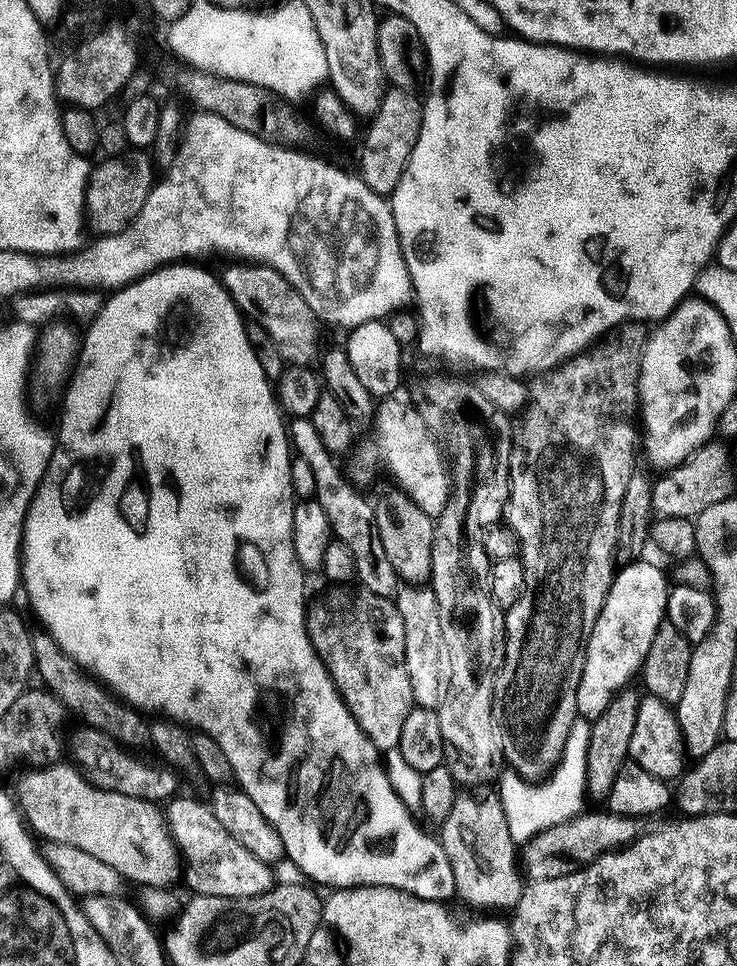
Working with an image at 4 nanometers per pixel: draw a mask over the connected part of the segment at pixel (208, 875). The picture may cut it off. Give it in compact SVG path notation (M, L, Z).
M173 798L166 804L166 827L176 843L182 861L182 880L198 896L222 898L254 898L274 887L271 865L254 858L246 846L234 842L234 837L214 818L211 807L200 800Z

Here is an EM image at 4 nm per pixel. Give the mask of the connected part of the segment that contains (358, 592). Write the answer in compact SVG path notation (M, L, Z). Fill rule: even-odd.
M332 586L306 608L308 637L326 666L344 705L370 738L372 745L385 750L399 747L406 714L414 706L410 674L406 670L406 630L402 630L402 614L398 614L395 599L379 596L363 586Z

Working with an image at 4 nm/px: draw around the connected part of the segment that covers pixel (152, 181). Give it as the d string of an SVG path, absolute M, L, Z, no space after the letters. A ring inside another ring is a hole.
M132 150L119 158L101 159L101 164L91 171L88 193L85 196L87 221L97 228L97 233L123 232L135 225L142 206L146 206L149 194L158 180L154 160L147 151Z

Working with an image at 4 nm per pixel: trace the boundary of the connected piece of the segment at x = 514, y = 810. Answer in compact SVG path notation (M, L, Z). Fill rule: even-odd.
M577 719L572 723L570 734L566 738L564 752L561 753L559 760L556 761L550 775L541 779L539 782L533 782L524 779L519 772L508 770L499 777L499 791L504 792L520 792L516 796L516 801L510 804L510 812L506 818L506 826L515 829L520 823L524 823L526 827L535 829L536 816L532 811L541 812L544 815L544 828L553 828L566 822L573 820L575 816L585 811L586 804L586 750L590 742L590 724L589 721ZM504 791L504 792L503 792ZM524 812L524 813L523 813Z

